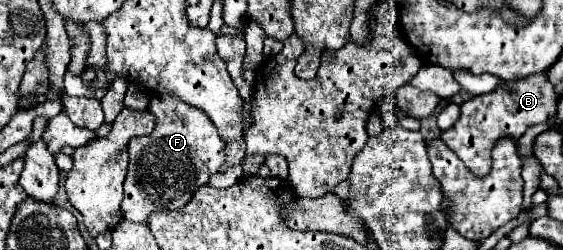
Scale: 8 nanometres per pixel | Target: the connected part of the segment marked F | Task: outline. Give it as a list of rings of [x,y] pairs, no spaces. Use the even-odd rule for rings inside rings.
[[[174,94],[152,96],[150,112],[156,118],[152,134],[132,138],[128,144],[130,164],[124,180],[124,200],[122,214],[132,222],[148,222],[152,212],[178,210],[190,202],[192,194],[208,182],[208,176],[218,172],[224,164],[224,142],[210,122],[210,118],[186,106]]]

